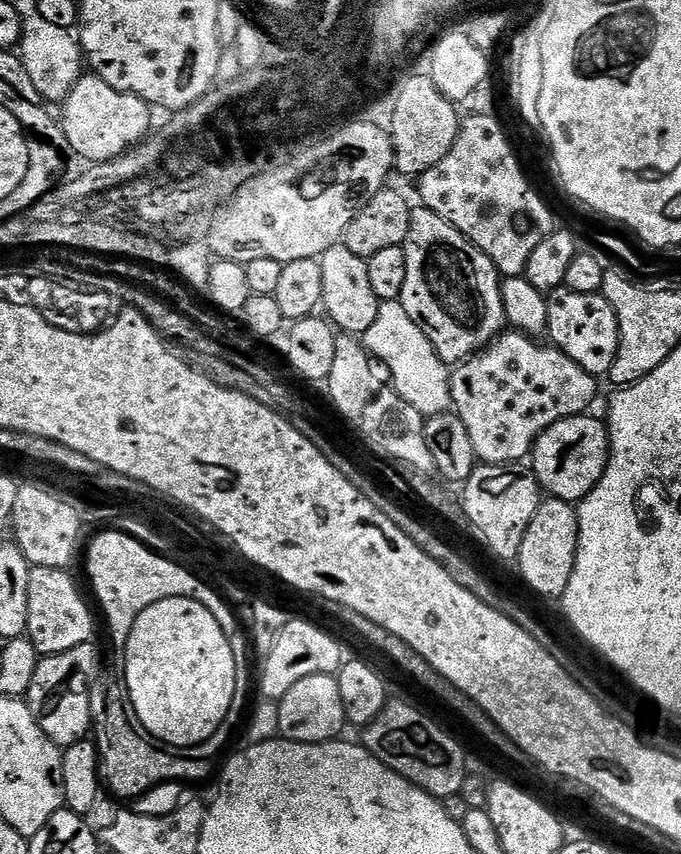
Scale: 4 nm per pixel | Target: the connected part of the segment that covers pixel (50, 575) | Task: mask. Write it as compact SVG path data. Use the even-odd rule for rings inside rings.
M32 568L28 594L28 641L40 651L41 657L62 654L74 650L74 646L89 643L92 637L92 612L86 601L80 597L76 584L72 581L71 571L63 568Z

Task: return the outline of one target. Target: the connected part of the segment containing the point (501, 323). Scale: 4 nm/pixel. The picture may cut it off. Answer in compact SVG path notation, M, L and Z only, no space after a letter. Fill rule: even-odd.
M423 206L412 208L410 228L403 242L406 254L406 283L402 286L400 305L410 314L412 321L418 325L418 330L430 338L438 358L444 364L455 366L469 360L477 352L484 351L505 327L504 307L500 286L502 277L496 271L494 262L482 254L468 241L446 218L438 218L434 210Z

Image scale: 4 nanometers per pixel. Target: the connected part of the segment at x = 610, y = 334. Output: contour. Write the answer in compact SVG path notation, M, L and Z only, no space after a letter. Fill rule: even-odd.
M556 288L546 296L546 322L547 339L559 352L566 354L570 362L578 362L586 374L607 377L610 366L614 366L614 358L618 358L620 331L618 314L614 314L614 306L610 306L603 294L574 294L569 288Z

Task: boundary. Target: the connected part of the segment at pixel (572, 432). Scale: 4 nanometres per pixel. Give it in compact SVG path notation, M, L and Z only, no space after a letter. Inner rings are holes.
M581 414L554 422L536 440L530 453L530 471L549 497L579 502L598 486L608 465L608 426L593 414Z

